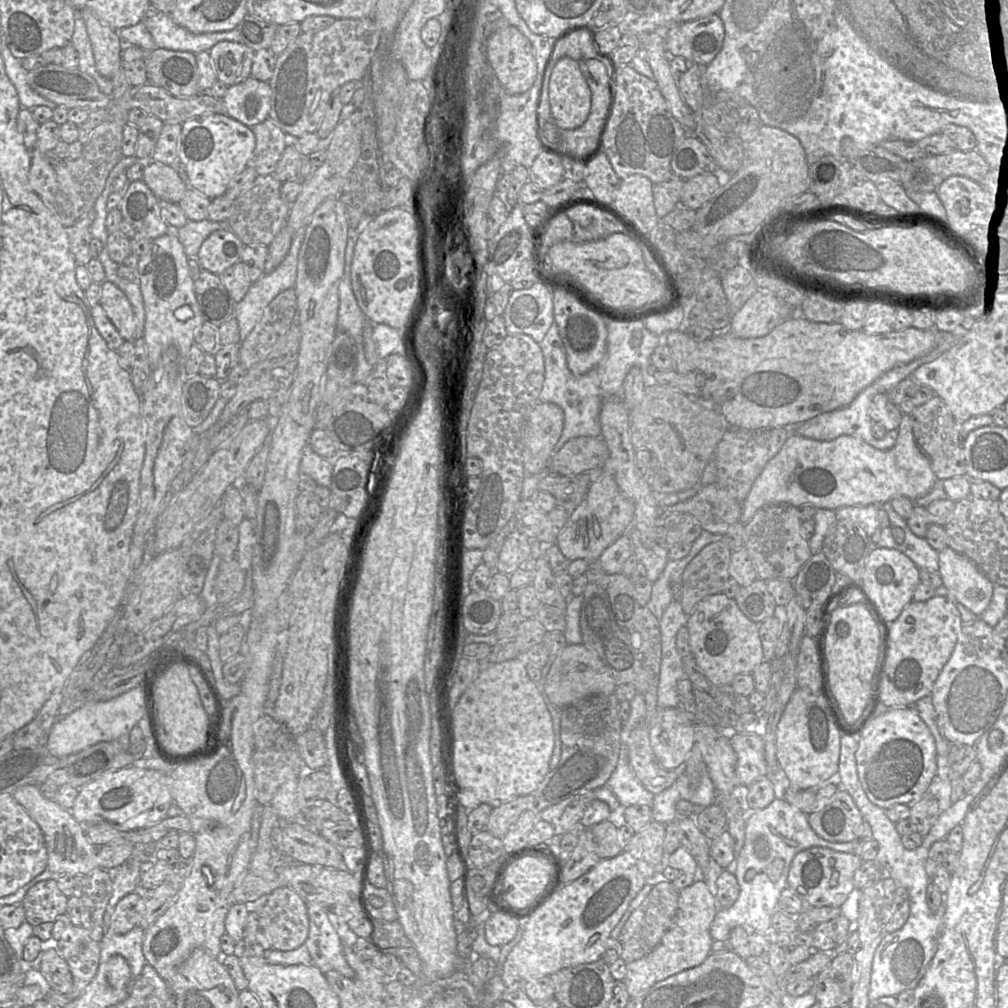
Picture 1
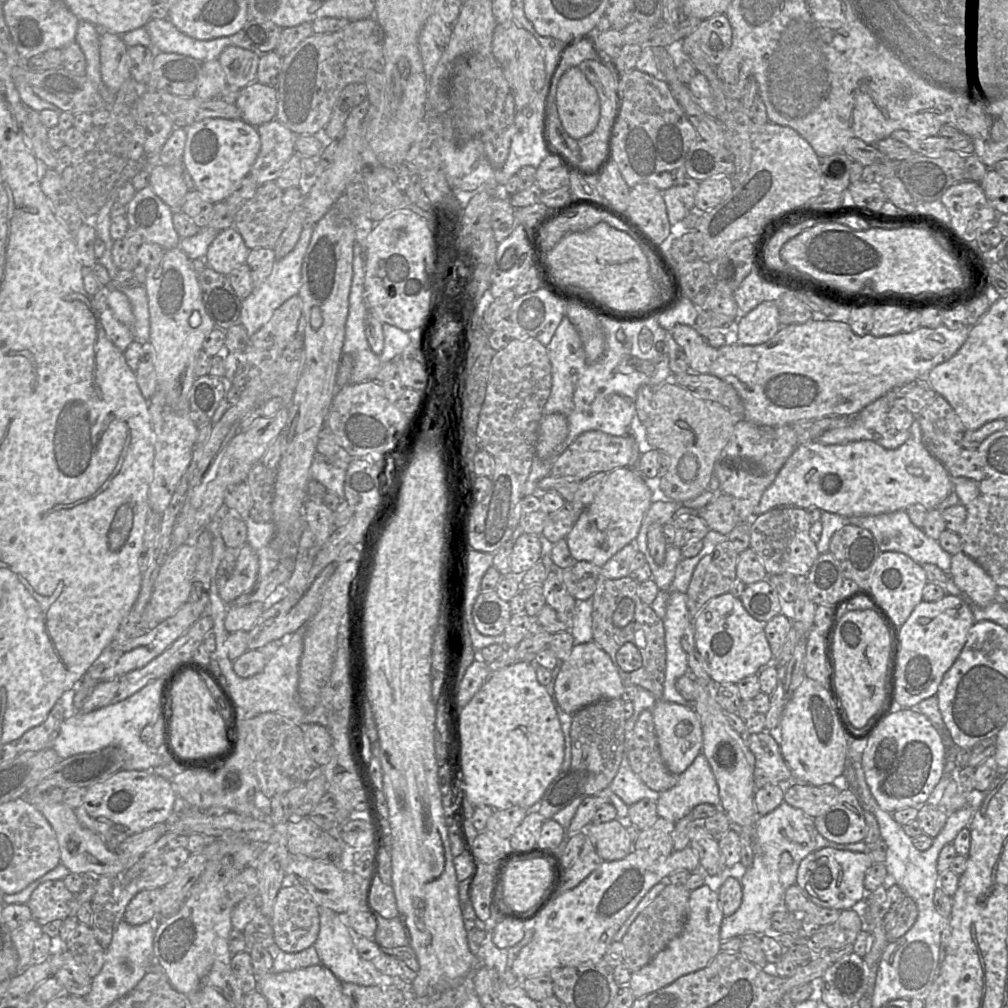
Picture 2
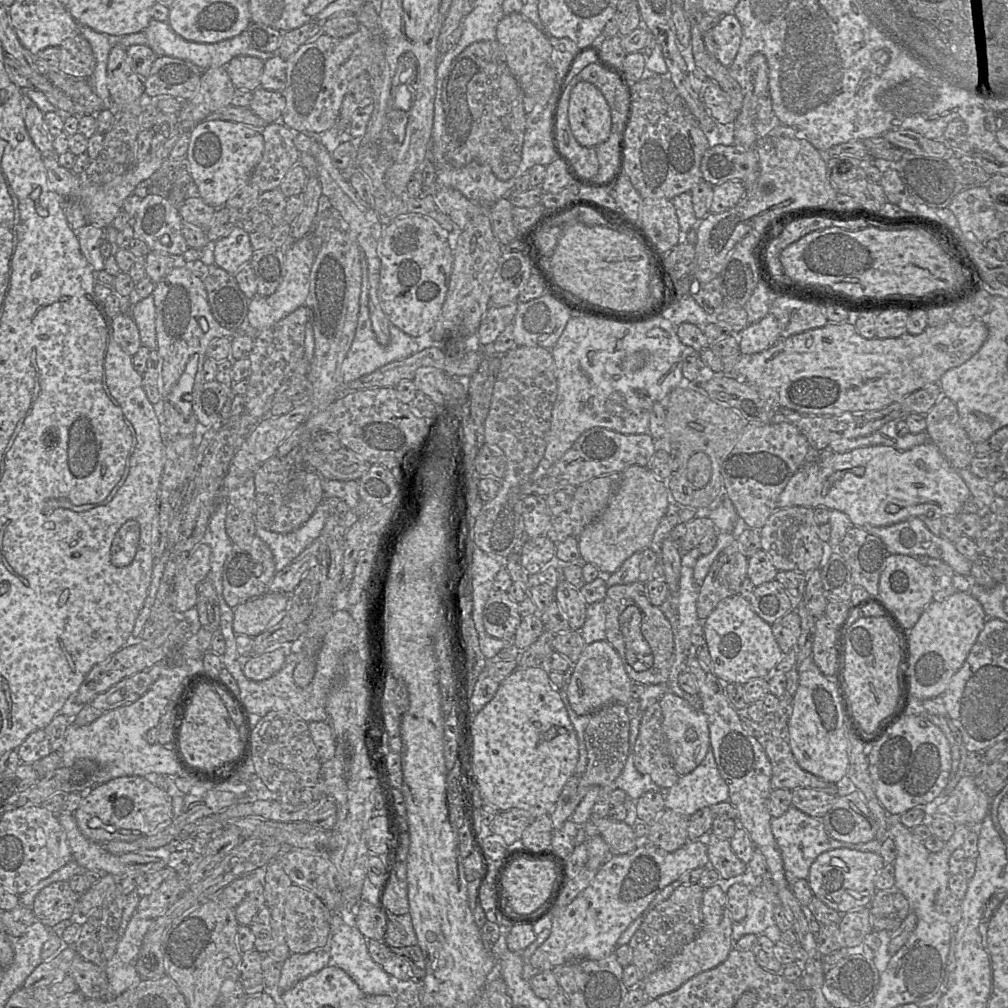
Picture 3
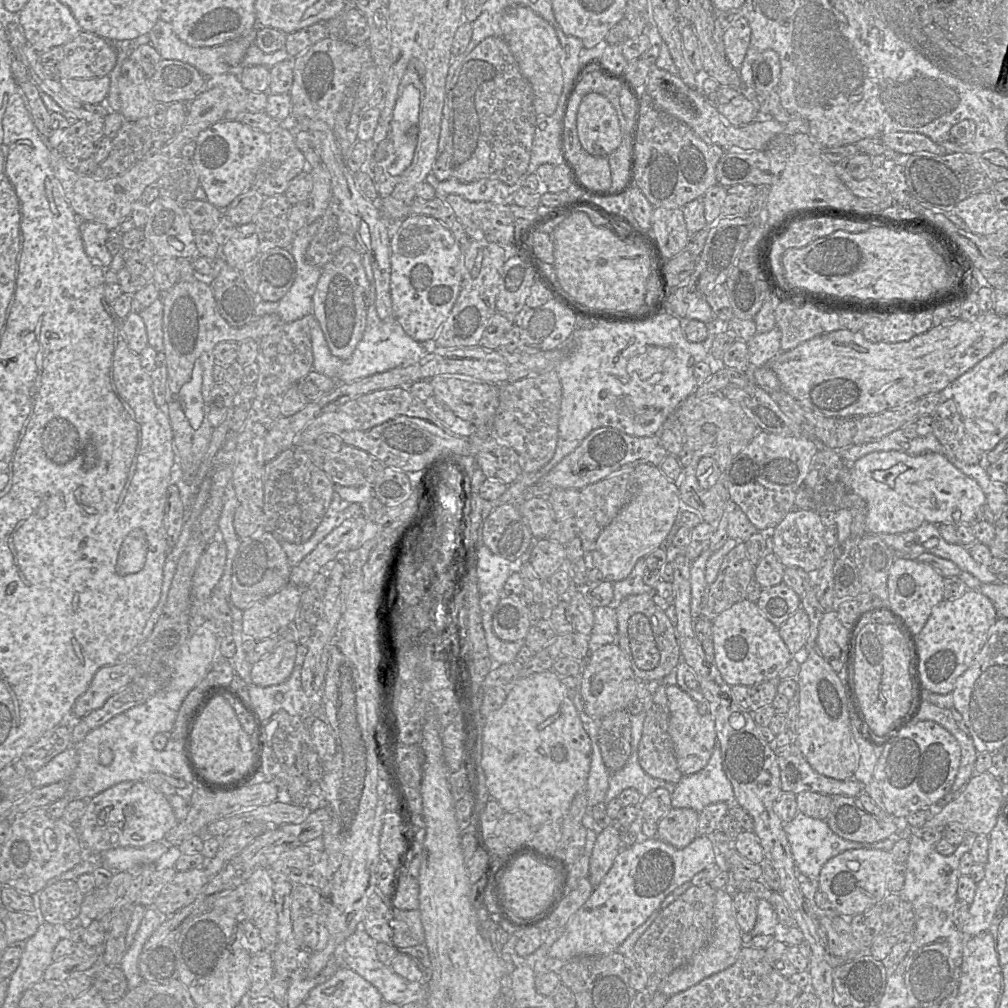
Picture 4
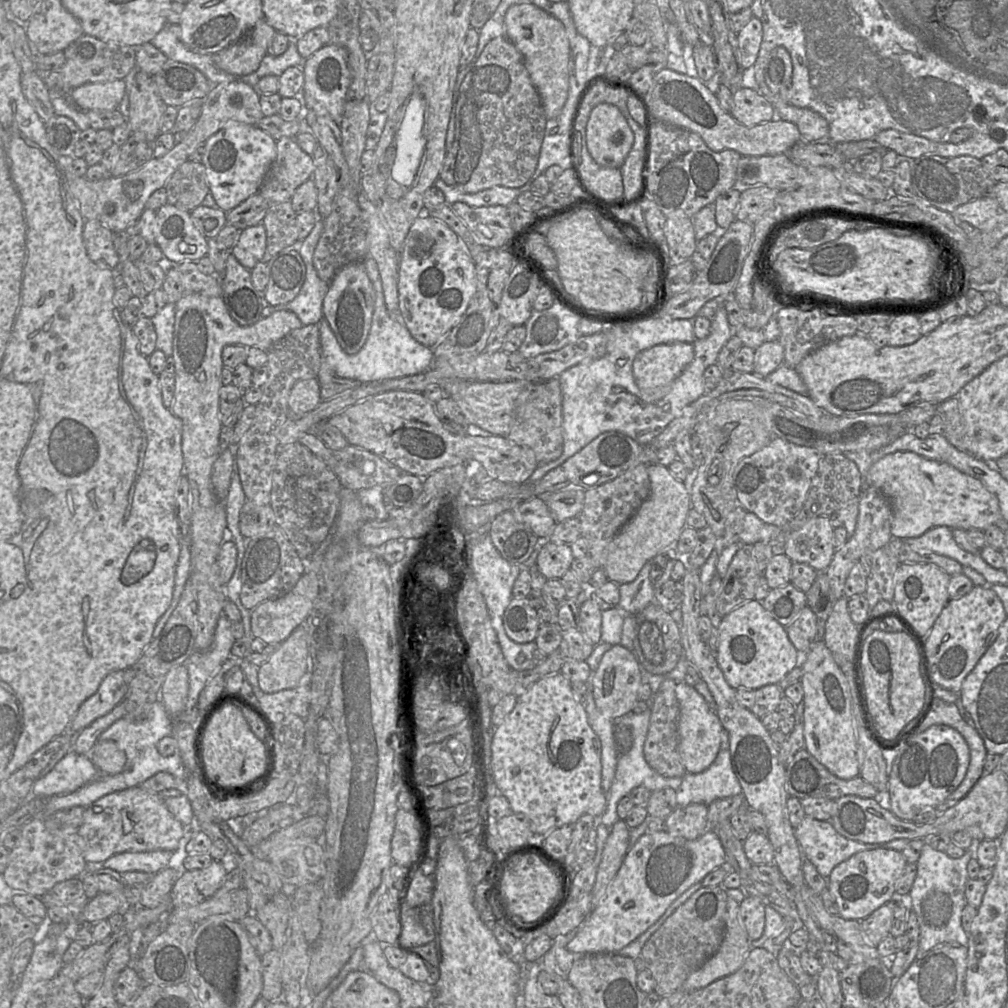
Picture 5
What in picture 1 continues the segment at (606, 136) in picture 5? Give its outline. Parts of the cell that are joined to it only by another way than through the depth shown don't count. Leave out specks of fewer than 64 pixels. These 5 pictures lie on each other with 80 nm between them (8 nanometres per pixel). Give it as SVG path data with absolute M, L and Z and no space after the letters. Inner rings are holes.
M569 57L560 58L549 78L548 99L555 123L563 129L579 128L591 107L591 90L579 63Z

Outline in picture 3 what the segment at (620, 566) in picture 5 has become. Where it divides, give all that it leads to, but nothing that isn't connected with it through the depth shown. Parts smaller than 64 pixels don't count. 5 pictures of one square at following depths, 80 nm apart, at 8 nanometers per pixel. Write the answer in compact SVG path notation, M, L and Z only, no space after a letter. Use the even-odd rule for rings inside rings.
M632 465L621 473L618 485L606 509L577 536L581 561L594 565L600 572L612 574L634 553L649 548L654 533L672 503L667 484L658 478L647 466Z

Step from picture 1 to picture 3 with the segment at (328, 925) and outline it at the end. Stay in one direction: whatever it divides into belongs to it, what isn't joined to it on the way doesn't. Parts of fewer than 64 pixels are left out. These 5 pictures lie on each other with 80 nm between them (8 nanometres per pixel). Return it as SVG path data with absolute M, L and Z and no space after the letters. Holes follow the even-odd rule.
M344 922L334 926L329 940L329 965L334 965L345 971L366 995L390 995L396 992L419 991L418 981L399 980L374 962L368 952L367 941L368 939L356 926L349 926Z

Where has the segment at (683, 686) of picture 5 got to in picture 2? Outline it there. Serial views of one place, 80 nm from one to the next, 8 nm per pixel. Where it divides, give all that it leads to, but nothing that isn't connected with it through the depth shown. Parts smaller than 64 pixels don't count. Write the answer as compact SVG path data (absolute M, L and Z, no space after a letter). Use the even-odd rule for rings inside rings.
M658 700L652 709L656 737L667 768L676 775L687 770L702 753L703 732L700 718L692 707Z

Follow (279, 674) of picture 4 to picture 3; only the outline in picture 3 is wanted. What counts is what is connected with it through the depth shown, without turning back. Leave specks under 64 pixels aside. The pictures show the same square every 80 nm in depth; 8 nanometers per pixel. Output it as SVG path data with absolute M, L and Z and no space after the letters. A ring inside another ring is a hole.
M289 642L279 649L243 661L243 672L246 677L254 681L262 681L278 673L291 652L292 644Z

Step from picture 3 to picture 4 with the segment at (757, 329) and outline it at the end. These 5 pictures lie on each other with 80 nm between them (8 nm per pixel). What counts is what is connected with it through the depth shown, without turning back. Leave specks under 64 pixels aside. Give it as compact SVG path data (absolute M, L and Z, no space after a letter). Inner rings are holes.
M776 326L770 331L756 333L746 342L748 361L752 369L764 367L781 352L781 333Z

